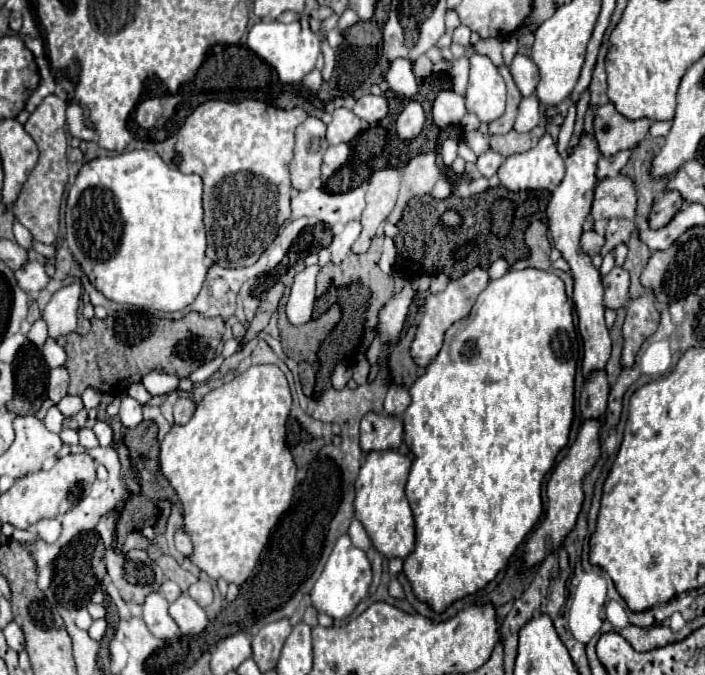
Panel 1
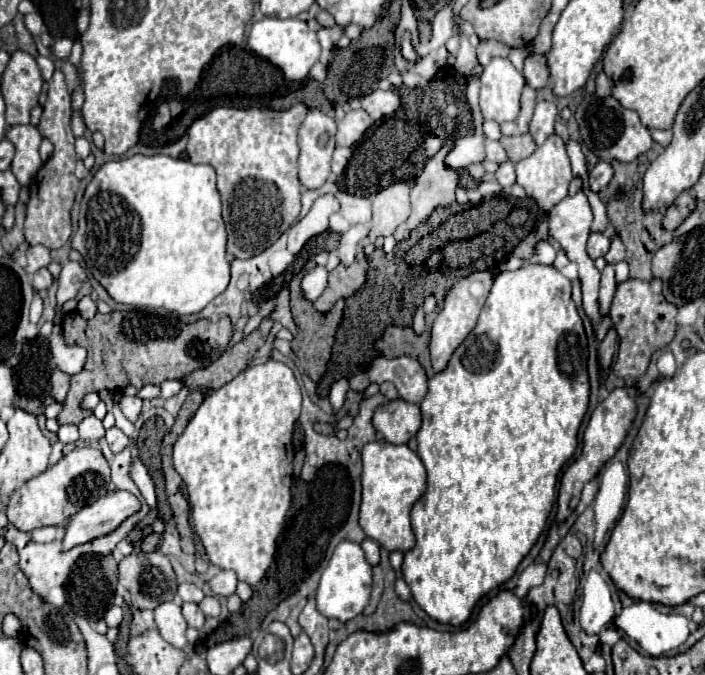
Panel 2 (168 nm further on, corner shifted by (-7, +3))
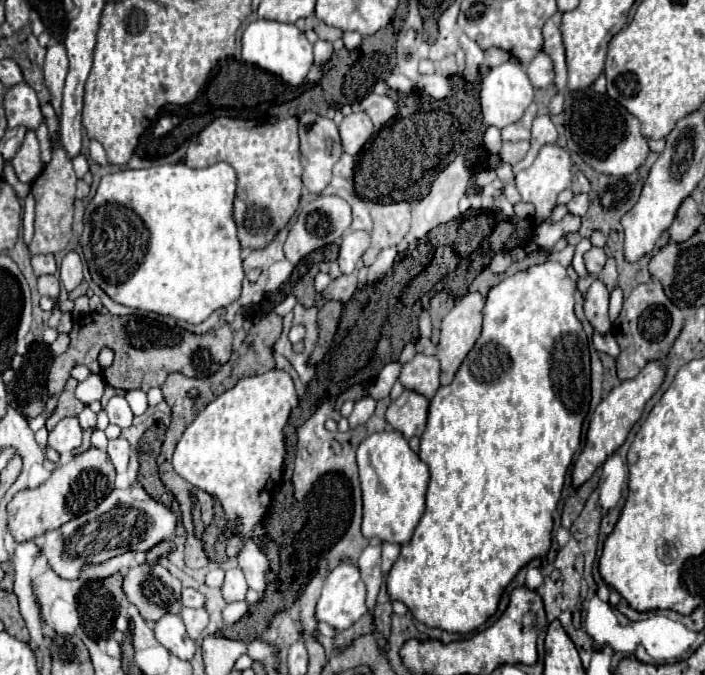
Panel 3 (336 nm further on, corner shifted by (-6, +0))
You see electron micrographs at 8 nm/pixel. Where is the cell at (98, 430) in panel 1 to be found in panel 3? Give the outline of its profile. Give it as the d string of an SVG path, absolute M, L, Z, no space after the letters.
M117 437L117 439L109 441L107 453L109 453L109 457L111 457L117 473L125 473L127 471L127 463L129 463L129 453L131 453L129 443L125 439Z

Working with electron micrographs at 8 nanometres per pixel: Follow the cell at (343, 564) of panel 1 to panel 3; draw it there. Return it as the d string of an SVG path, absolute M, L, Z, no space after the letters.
M341 559L325 579L321 597L317 601L317 619L335 629L345 629L361 619L363 607L365 583L359 569L349 559Z

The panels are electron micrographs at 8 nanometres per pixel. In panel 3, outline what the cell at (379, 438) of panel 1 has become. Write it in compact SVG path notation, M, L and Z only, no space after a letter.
M403 391L401 397L391 401L391 405L387 407L385 419L395 431L403 433L405 439L411 439L413 435L421 435L425 431L427 407L429 399L425 399L423 395L415 391Z

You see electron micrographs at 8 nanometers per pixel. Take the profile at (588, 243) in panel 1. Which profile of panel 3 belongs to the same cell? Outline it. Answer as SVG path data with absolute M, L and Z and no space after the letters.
M591 247L585 253L585 267L591 275L599 275L605 261L607 261L607 255L605 255L605 249L601 249L601 247Z

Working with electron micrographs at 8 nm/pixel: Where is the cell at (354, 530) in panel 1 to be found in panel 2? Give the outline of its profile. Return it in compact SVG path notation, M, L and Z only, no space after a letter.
M366 538L366 540L362 542L362 550L364 550L366 560L368 560L370 566L376 566L376 564L380 562L380 546L378 546L374 540Z

